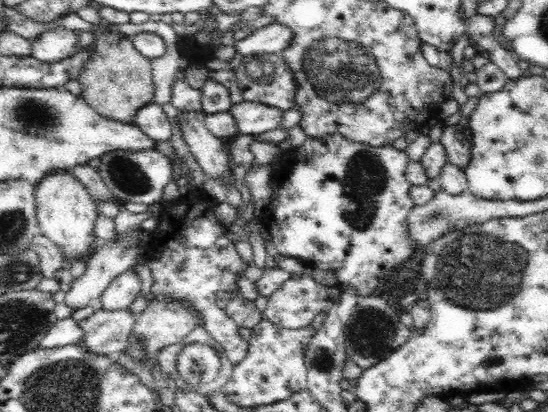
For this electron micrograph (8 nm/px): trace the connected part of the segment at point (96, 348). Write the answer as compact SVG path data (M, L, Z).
M98 310L94 311L89 317L76 321L78 328L82 329L82 339L77 344L85 353L102 355L107 357L116 352L124 352L128 346L128 333L130 327L134 325L135 313L126 310Z

